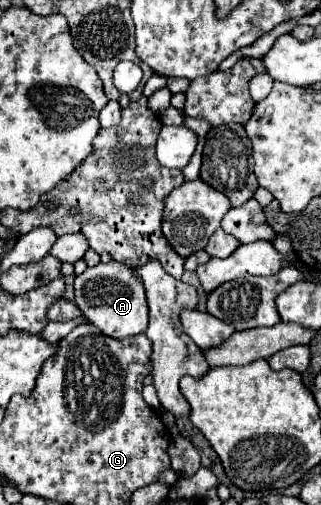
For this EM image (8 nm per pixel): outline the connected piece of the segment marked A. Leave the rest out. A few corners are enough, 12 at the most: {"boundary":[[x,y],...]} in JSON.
{"boundary":[[126,263],[74,279],[82,315],[108,337],[148,327],[144,285]]}

